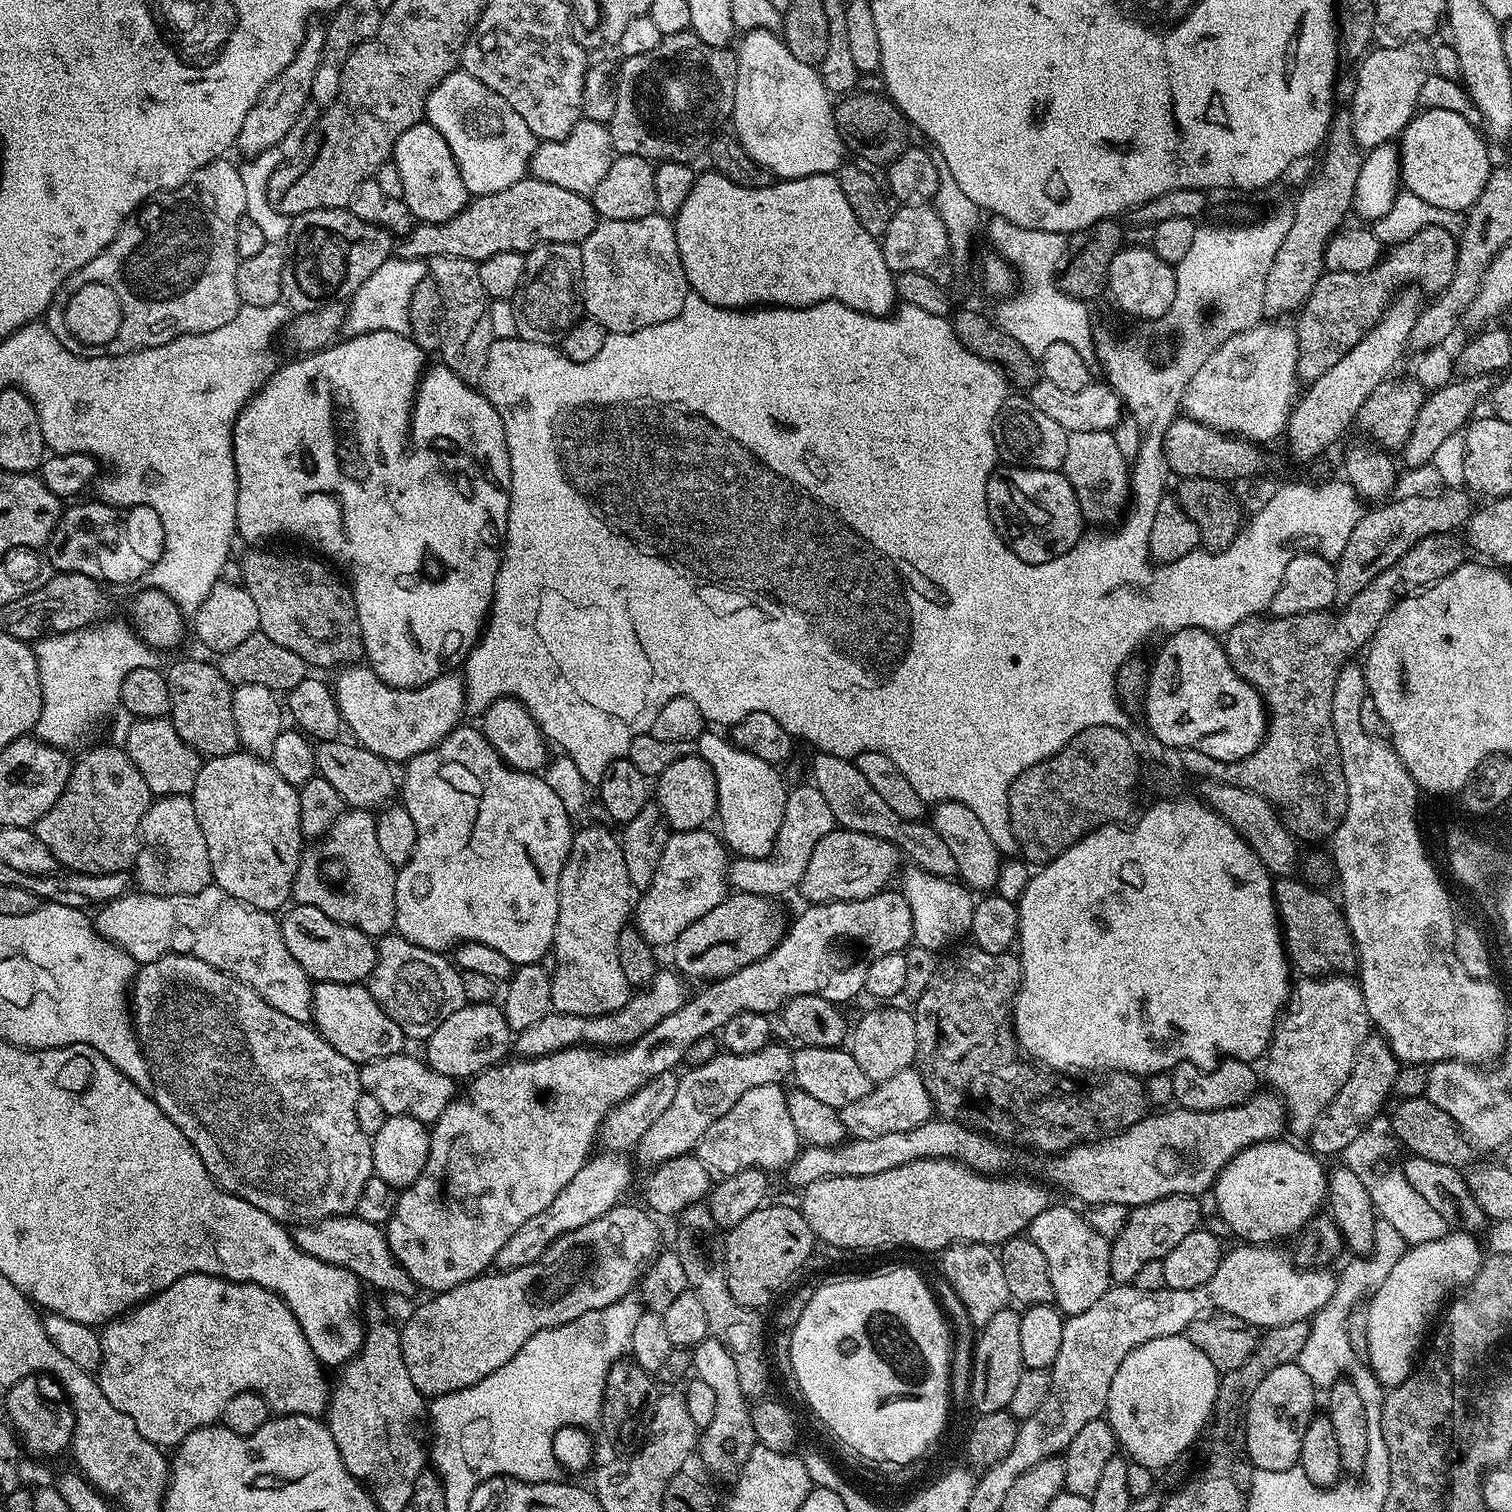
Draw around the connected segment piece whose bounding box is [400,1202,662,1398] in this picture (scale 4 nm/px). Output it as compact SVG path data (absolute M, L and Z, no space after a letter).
M621 1202L606 1214L594 1218L594 1222L586 1222L586 1226L578 1226L578 1230L570 1230L559 1236L539 1258L526 1266L518 1266L507 1270L492 1270L483 1276L475 1276L472 1280L462 1282L450 1290L437 1292L431 1298L428 1298L432 1300L426 1301L400 1328L400 1357L406 1362L406 1370L410 1370L410 1382L414 1382L416 1389L426 1398L445 1396L451 1392L469 1388L474 1386L474 1382L482 1382L482 1378L486 1378L486 1374L494 1374L494 1370L498 1370L498 1366L506 1366L506 1362L510 1362L510 1358L514 1358L514 1354L518 1354L518 1350L522 1350L522 1346L530 1338L534 1338L534 1334L538 1334L547 1328L562 1326L590 1310L600 1310L602 1306L613 1304L615 1300L621 1300L624 1296L629 1295L637 1287L646 1265L656 1259L662 1248L660 1232L656 1229L655 1224L657 1221L643 1207L640 1208L635 1208L634 1205L627 1204L627 1202Z

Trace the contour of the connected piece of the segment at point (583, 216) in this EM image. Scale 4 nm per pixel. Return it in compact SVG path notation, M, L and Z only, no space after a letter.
M525 178L506 190L469 199L468 205L446 222L417 223L395 245L394 252L402 260L453 256L479 262L494 258L494 254L527 254L541 242L581 245L596 229L597 223L598 217L588 196L574 194L574 190L562 190L562 186L550 186L550 182Z

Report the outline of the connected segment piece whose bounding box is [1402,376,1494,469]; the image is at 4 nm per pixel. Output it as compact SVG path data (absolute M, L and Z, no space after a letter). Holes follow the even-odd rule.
M1469 376L1457 379L1445 388L1431 393L1425 399L1422 410L1418 410L1418 418L1410 430L1408 443L1403 445L1404 460L1409 469L1422 468L1433 463L1436 451L1455 434L1459 433L1473 419L1472 411L1480 399L1487 397L1494 387L1492 376ZM1461 427L1461 428L1460 428ZM1460 428L1460 429L1459 429Z

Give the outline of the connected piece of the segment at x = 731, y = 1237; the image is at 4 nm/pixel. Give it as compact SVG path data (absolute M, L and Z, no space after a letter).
M770 1204L754 1209L729 1229L726 1232L728 1241L724 1244L724 1252L722 1251L724 1273L728 1276L728 1289L734 1302L757 1310L763 1309L763 1304L770 1303L775 1298L776 1291L813 1255L814 1237L804 1215L795 1207L783 1208L780 1204Z

